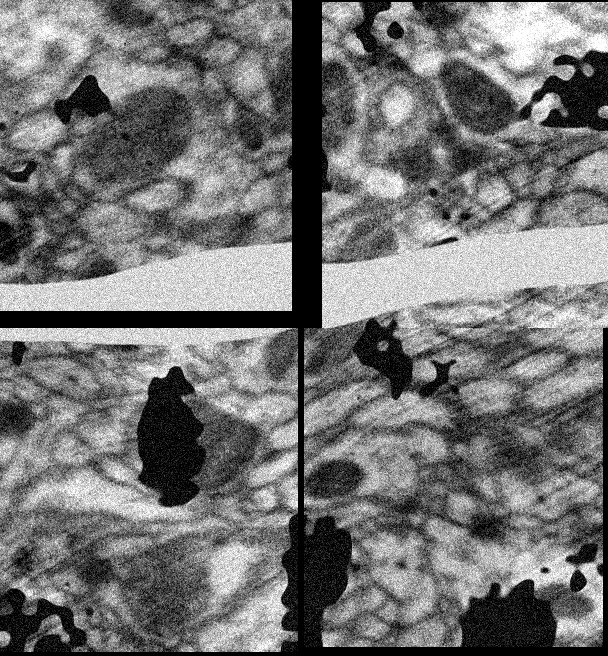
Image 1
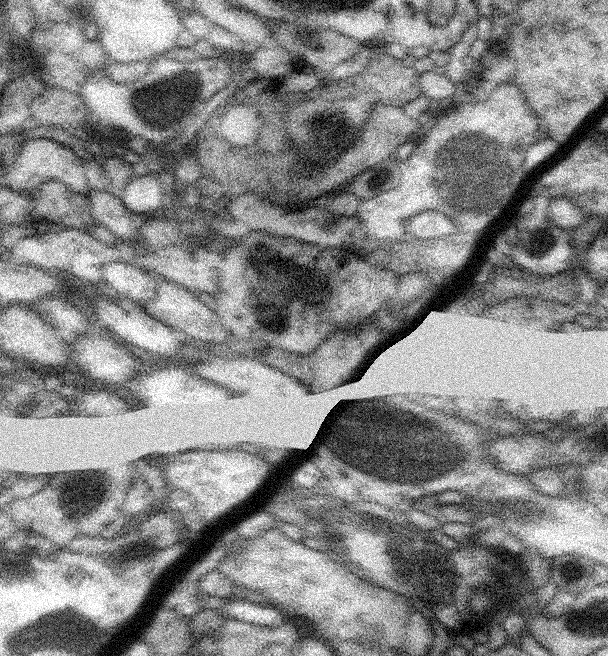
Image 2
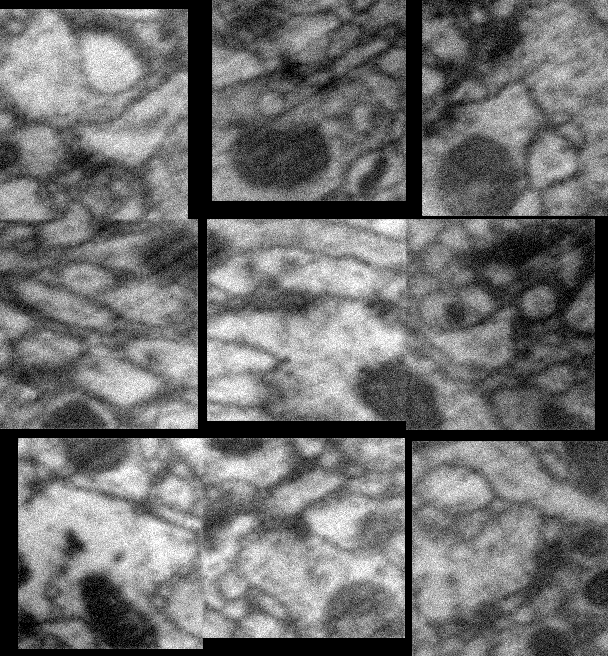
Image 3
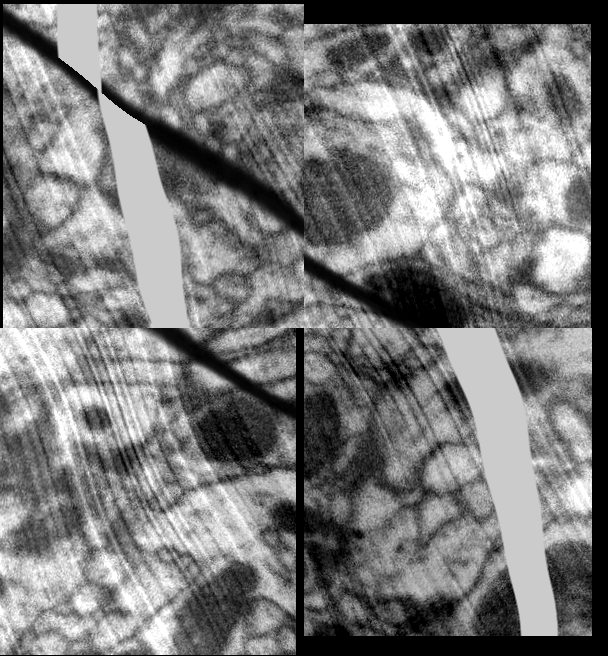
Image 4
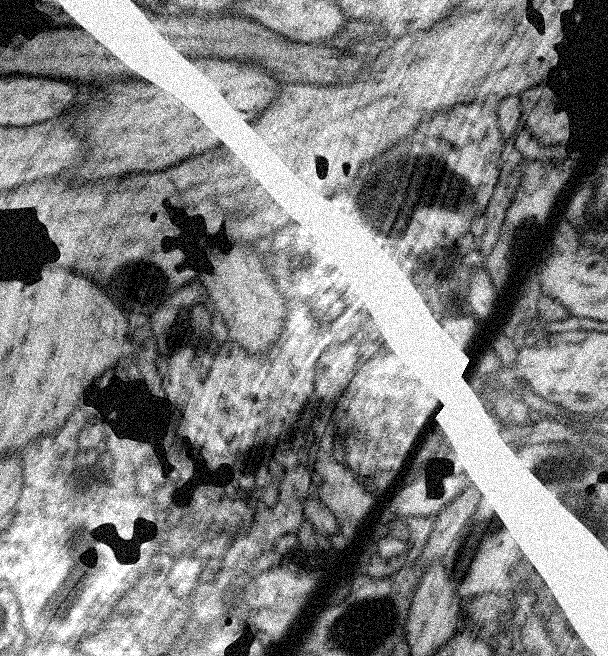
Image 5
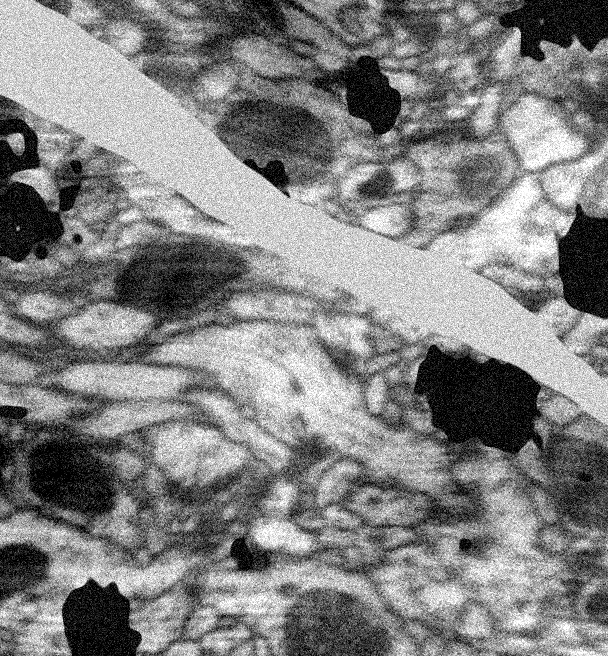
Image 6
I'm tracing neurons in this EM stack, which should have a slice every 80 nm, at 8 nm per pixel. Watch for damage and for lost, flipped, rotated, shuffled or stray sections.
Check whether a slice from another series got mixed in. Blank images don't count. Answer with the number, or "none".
5

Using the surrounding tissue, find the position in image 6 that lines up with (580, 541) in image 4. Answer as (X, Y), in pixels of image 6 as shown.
(318, 591)

